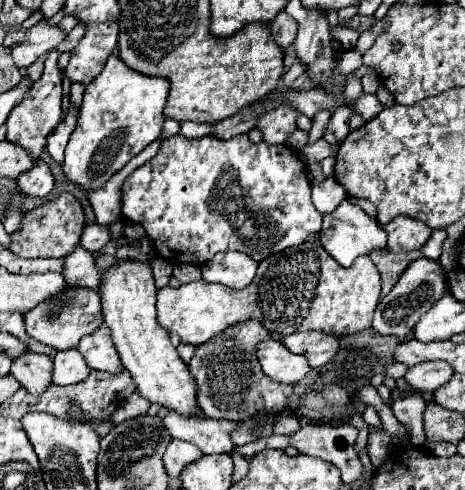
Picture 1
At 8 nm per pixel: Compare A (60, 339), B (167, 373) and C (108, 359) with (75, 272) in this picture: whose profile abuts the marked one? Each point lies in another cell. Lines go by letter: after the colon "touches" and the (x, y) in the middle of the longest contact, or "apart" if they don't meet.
A: touches (82, 286)
B: touches (99, 280)
C: apart

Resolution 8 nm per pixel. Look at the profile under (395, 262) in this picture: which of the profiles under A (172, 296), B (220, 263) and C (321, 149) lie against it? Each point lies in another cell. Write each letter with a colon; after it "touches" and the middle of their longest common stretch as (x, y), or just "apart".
A: touches (378, 272)
B: apart
C: apart

